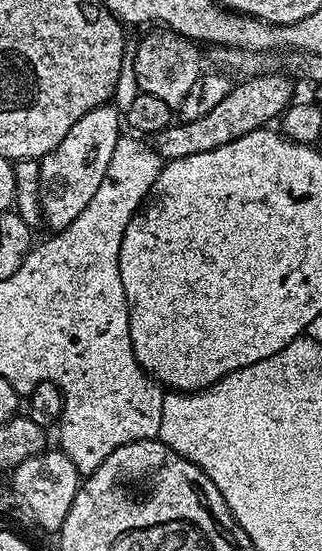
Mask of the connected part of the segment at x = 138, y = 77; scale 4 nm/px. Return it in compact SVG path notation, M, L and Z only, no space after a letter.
M153 28L149 35L142 40L137 46L137 55L132 55L131 66L133 62L133 78L137 81L136 89L140 93L147 96L155 96L159 100L164 100L169 106L179 108L183 104L183 100L187 97L187 92L191 92L191 87L195 84L195 80L199 80L199 76L203 73L201 66L201 58L203 62L203 54L201 54L196 45L190 39L184 38L182 34L177 34L173 30L164 28Z

